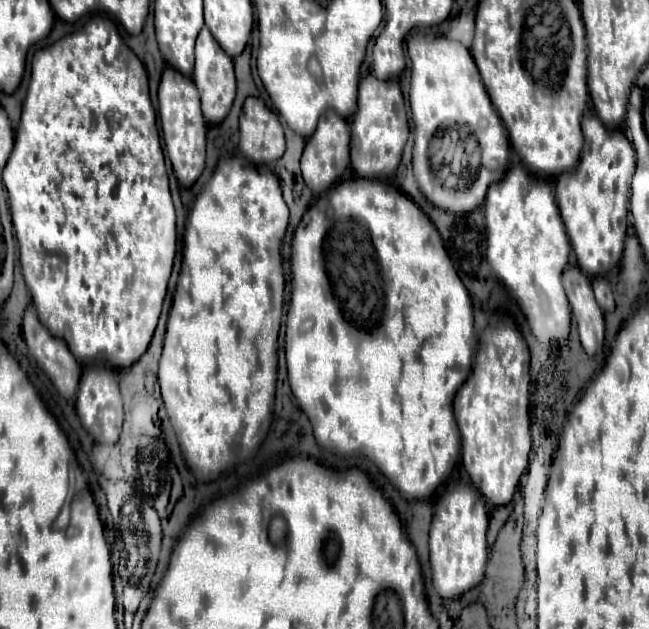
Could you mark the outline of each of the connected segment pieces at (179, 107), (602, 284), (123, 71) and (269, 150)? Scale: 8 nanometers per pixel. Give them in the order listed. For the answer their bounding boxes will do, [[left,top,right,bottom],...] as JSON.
[[158,68,206,188],[592,278,614,312],[2,14,176,370],[240,98,284,164]]

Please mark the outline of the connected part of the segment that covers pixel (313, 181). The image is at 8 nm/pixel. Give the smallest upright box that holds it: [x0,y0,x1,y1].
[300,110,350,194]

